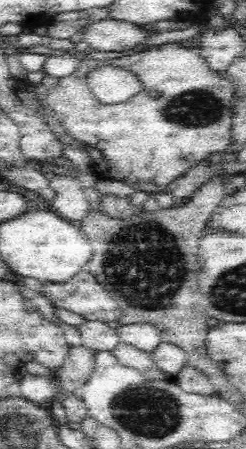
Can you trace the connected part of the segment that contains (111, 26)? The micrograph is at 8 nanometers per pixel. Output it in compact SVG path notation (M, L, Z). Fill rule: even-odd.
M111 18L90 24L80 33L83 37L82 42L90 45L89 50L94 49L100 52L138 49L151 37L151 34L140 26Z

